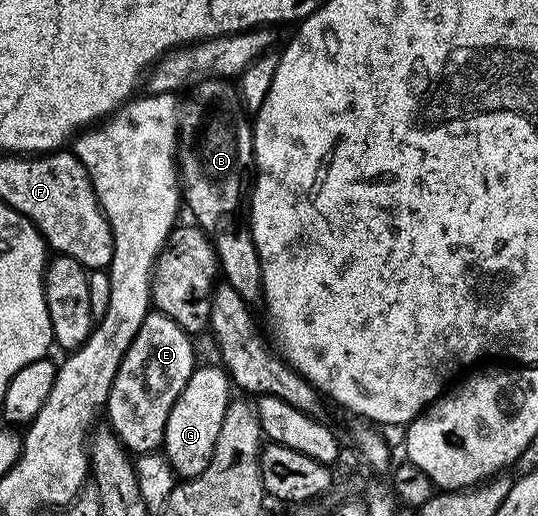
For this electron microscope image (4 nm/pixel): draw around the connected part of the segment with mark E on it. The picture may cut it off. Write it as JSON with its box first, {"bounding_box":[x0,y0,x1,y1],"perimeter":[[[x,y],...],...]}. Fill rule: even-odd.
{"bounding_box":[104,310,196,454],"perimeter":[[[151,310],[144,318],[144,326],[140,326],[136,341],[136,353],[128,354],[120,362],[120,370],[112,382],[110,397],[106,399],[104,416],[107,416],[108,426],[120,438],[120,442],[131,454],[153,453],[163,447],[165,438],[165,426],[168,423],[168,416],[172,411],[172,406],[176,404],[184,386],[188,385],[188,380],[196,367],[194,361],[194,344],[191,333],[184,331],[176,321],[168,318],[163,312]]]}

